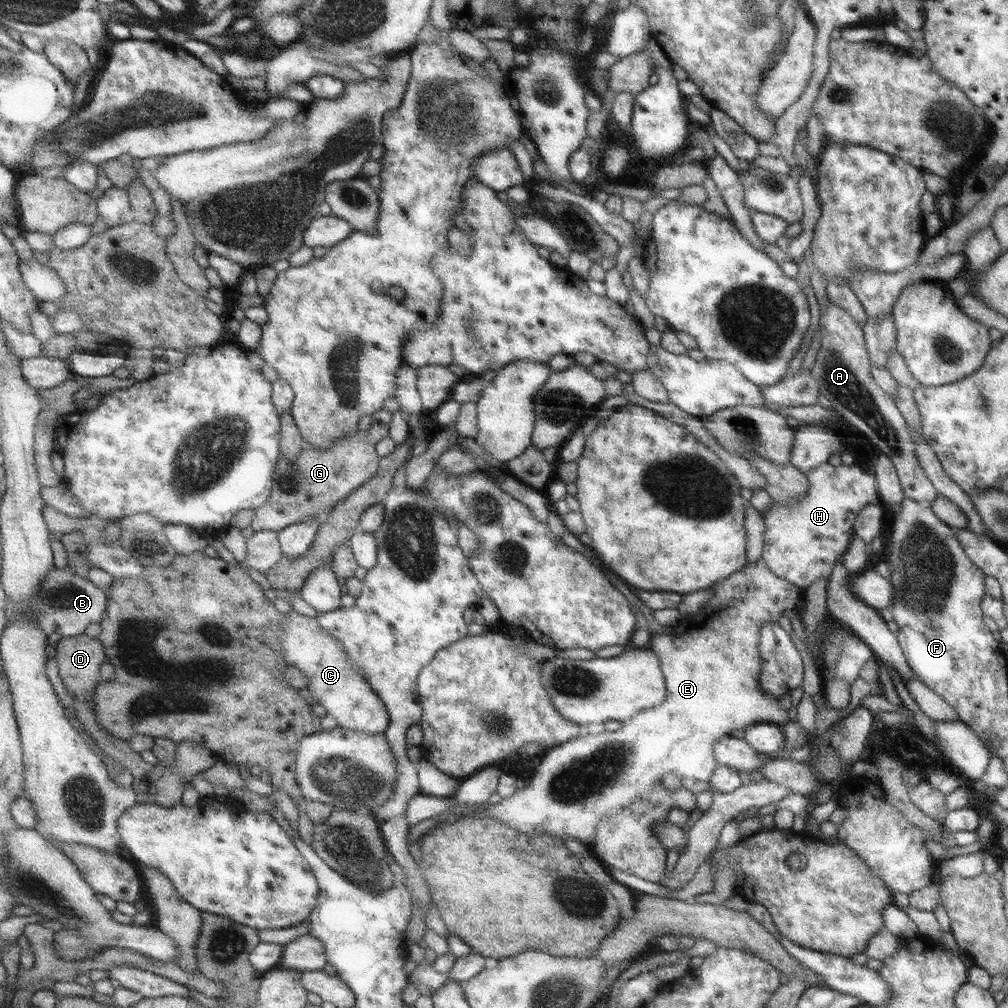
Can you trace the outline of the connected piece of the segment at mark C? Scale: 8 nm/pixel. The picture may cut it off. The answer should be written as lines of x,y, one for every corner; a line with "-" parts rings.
292,609
287,613
288,621
284,623
282,646
284,654
291,662
291,667
302,668
310,680
306,693
314,701
322,704
328,714
335,716
340,727
369,733
386,733
393,718
385,700
378,694
368,679
353,665
352,657
346,653
346,647
340,639
330,635
318,618
308,618

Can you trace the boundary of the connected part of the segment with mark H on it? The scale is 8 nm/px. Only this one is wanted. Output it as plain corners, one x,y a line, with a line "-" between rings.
827,462
806,476
810,488
802,500
795,502
795,504
778,504
773,500
771,507
766,512
762,512
766,528
761,558
767,562
776,576
801,588
830,576
836,566
836,558
839,554
844,554
847,551
848,545
855,535
853,524
858,512
868,504
881,503
876,477
866,472
864,468
860,468
858,464
834,467

